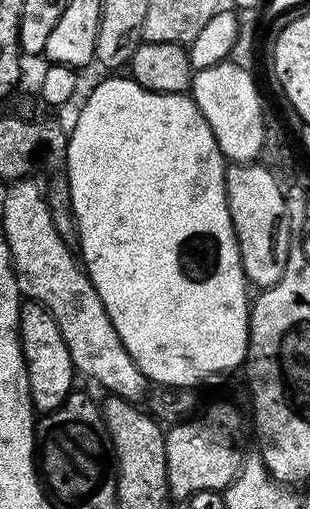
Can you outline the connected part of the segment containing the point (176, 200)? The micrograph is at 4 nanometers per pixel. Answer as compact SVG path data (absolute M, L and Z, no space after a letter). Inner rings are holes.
M129 76L107 77L110 78L100 82L87 95L86 102L78 113L78 122L75 123L74 130L69 130L66 142L64 173L70 183L70 198L78 220L78 234L82 244L80 260L108 311L108 319L112 319L112 327L116 327L116 335L120 335L128 355L132 355L136 367L140 367L142 374L151 382L158 381L154 383L162 387L202 387L205 381L210 381L221 373L230 373L237 365L239 368L245 362L250 338L252 297L251 294L246 294L248 282L242 270L238 240L226 202L227 162L216 143L216 135L212 135L212 127L208 127L193 96L180 93L150 93Z

